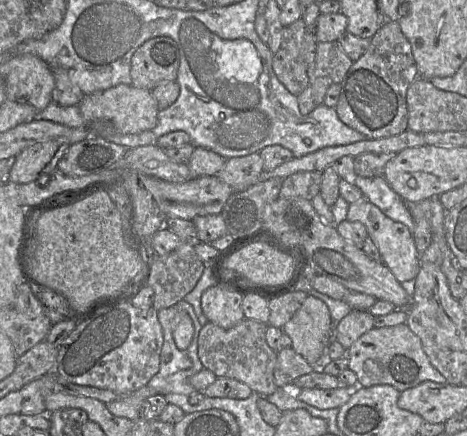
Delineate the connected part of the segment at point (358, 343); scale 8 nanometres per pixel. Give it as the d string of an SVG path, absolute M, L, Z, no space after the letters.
M406 323L389 327L373 327L361 335L348 349L348 369L356 376L359 386L390 385L402 392L424 381L447 383L446 378L431 364L420 338Z

